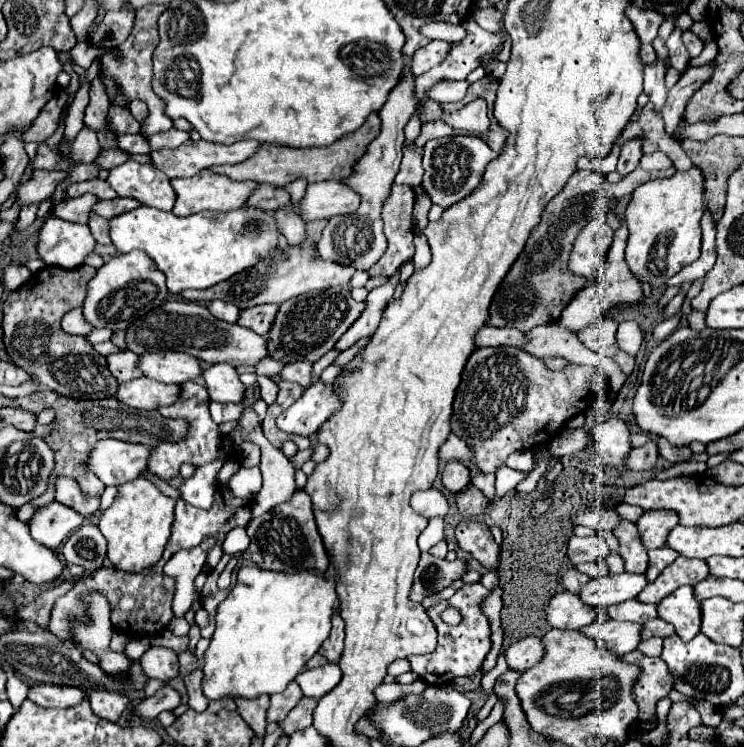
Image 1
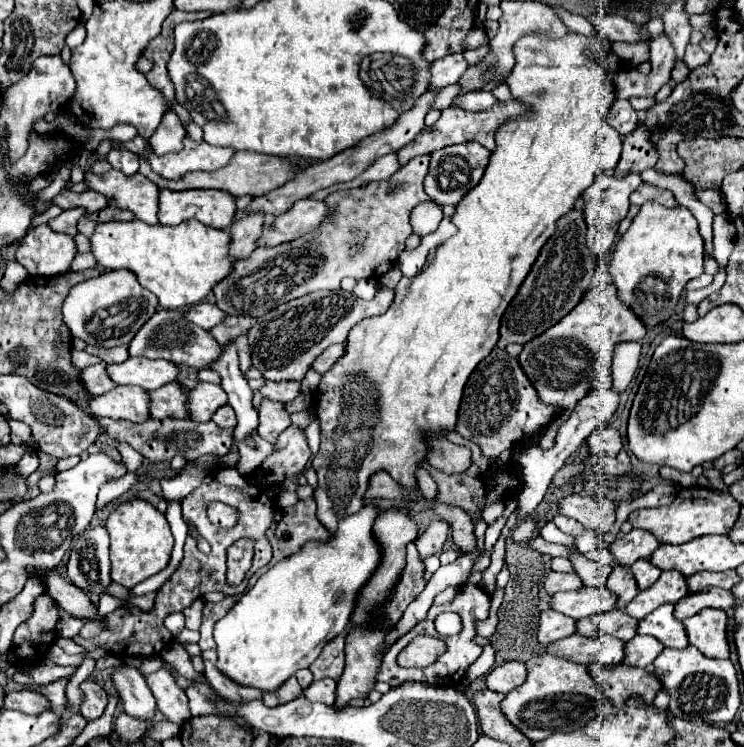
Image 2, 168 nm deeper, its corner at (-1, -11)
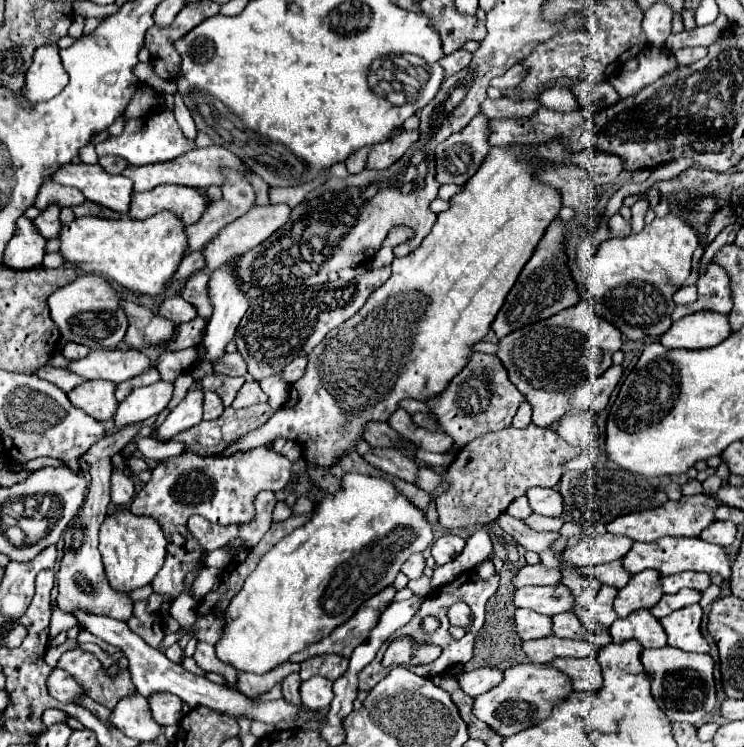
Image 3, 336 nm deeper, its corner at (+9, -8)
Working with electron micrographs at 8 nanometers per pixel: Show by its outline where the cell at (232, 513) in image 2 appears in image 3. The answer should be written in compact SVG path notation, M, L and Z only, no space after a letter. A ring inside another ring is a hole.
M268 445L230 457L200 457L196 453L184 451L178 457L170 457L158 463L158 467L152 469L152 479L144 485L144 489L130 505L132 513L154 517L162 525L168 539L166 563L154 577L152 589L160 595L178 597L184 591L184 575L200 565L202 549L196 545L186 527L190 515L198 513L218 525L250 521L254 513L252 497L256 497L256 493L264 489L282 491L288 487L290 479L292 463Z

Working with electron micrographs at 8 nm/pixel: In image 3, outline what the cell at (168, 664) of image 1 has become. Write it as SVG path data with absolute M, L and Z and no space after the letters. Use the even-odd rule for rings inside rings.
M156 693L150 695L152 717L158 725L176 725L182 719L182 701L172 693Z

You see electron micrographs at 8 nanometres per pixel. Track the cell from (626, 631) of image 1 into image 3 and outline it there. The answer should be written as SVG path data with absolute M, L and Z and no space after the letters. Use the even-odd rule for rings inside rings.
M556 635L534 639L534 641L524 641L522 649L530 657L532 663L550 663L556 657L594 657L598 655L598 647L592 643L562 639Z

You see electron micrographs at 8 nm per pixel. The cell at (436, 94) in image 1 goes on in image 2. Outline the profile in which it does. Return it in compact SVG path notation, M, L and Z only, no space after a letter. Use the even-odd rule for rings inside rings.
M478 90L478 92L468 92L466 96L460 96L456 100L456 104L464 110L472 110L472 112L482 112L486 108L492 108L494 104L500 104L500 100L486 90Z

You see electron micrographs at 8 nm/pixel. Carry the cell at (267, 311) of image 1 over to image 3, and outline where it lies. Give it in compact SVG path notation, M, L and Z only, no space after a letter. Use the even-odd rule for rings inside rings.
M196 317L190 323L180 325L180 337L176 341L176 345L170 345L168 351L174 349L188 349L188 347L196 347L202 343L204 339L204 329L206 329L206 319L204 317Z

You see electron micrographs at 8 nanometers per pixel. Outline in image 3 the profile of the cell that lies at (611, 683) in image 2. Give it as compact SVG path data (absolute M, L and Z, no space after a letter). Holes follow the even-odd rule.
M584 657L584 659L556 659L550 661L556 669L566 673L574 683L576 691L590 691L598 693L602 689L602 669L594 657Z

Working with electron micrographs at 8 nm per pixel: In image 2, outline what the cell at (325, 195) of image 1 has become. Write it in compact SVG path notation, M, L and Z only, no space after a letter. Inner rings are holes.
M302 198L288 212L276 216L270 228L262 230L262 236L258 238L258 246L268 248L296 240L318 228L326 216L328 216L328 206L324 202Z

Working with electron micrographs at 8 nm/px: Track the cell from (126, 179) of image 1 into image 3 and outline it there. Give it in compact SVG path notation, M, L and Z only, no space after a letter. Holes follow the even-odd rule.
M68 163L62 165L52 179L60 185L72 185L82 189L88 201L96 201L112 211L128 215L130 199L134 193L132 181L124 175L110 175L100 165L84 165L84 163Z

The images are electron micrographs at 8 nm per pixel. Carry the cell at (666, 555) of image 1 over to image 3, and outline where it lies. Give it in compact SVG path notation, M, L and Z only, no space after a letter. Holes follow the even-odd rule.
M612 561L612 563L606 563L606 565L600 565L600 567L592 567L592 575L600 581L600 583L608 583L612 587L626 587L628 581L632 579L632 573L628 569L624 569L624 565L620 561Z

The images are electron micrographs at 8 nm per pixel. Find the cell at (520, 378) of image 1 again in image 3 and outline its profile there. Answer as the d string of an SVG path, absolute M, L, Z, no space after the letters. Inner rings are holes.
M474 353L468 365L462 369L462 373L458 373L456 379L452 379L442 397L434 397L426 403L430 405L442 431L454 439L454 453L458 453L456 445L458 449L462 449L476 437L510 427L520 403L524 401L524 395L510 383L506 369L496 355Z

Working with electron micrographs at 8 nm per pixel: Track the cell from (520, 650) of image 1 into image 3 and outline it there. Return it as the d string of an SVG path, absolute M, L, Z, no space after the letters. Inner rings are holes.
M480 667L476 671L462 671L460 673L460 687L466 695L470 697L478 697L486 691L490 691L492 687L500 685L504 679L504 673L500 669L494 669L494 667Z

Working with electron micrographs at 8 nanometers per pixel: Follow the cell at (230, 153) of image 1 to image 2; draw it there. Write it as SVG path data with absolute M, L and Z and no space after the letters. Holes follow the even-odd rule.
M184 136L184 146L180 152L166 154L166 156L154 156L151 150L146 156L146 162L156 174L170 178L170 180L178 180L186 172L214 170L214 168L218 170L228 164L232 154L234 154L232 148L218 148L218 146L204 144L204 140L194 142L190 136Z

